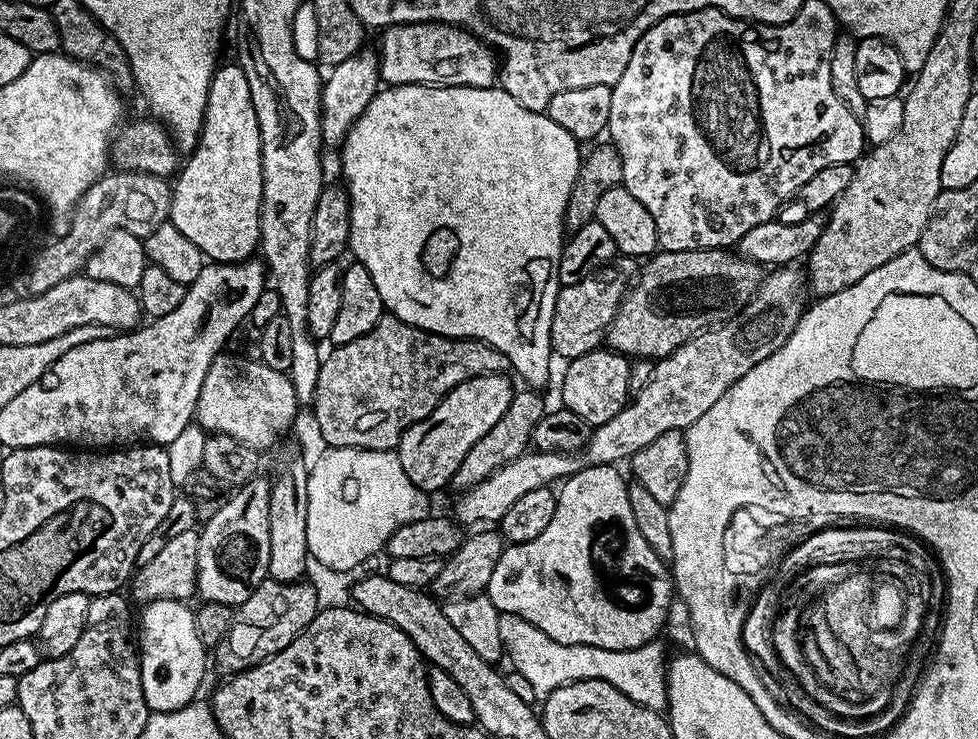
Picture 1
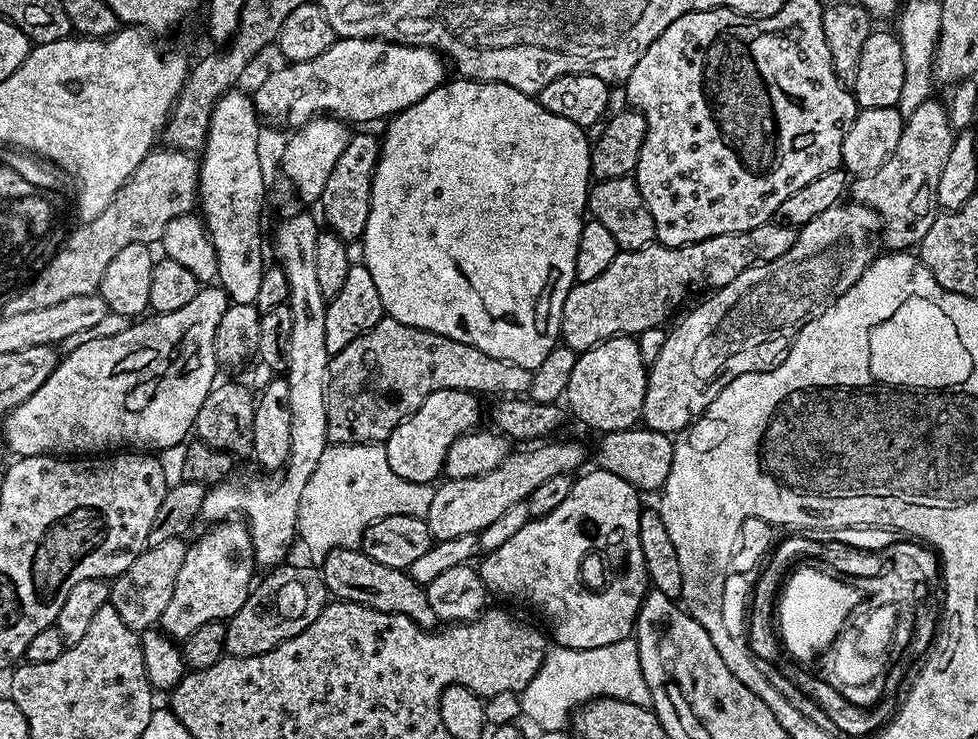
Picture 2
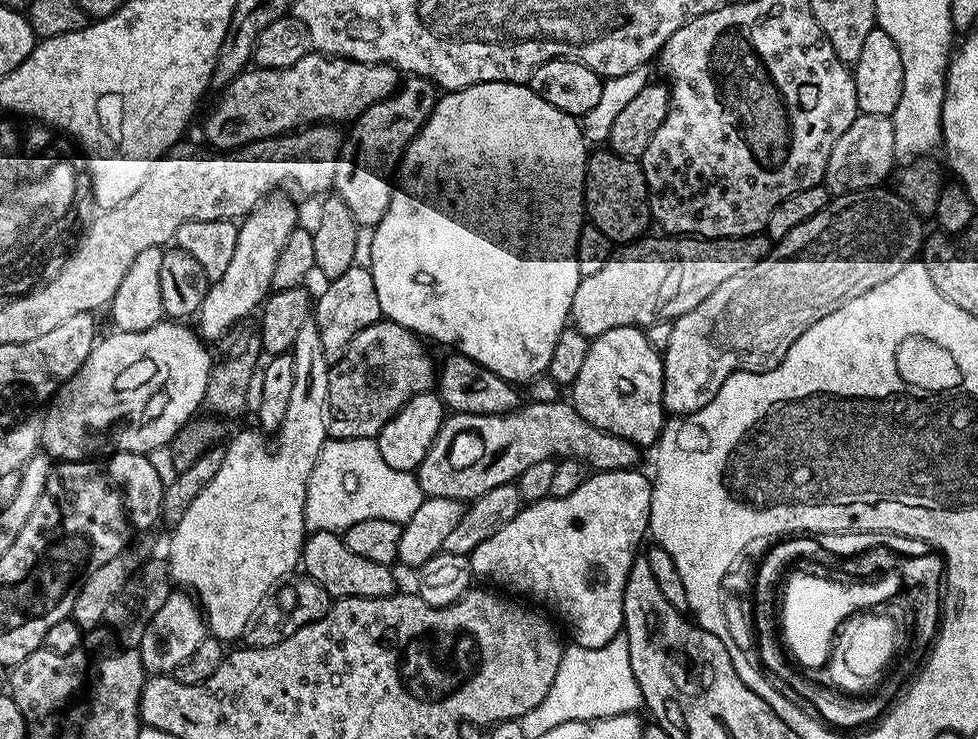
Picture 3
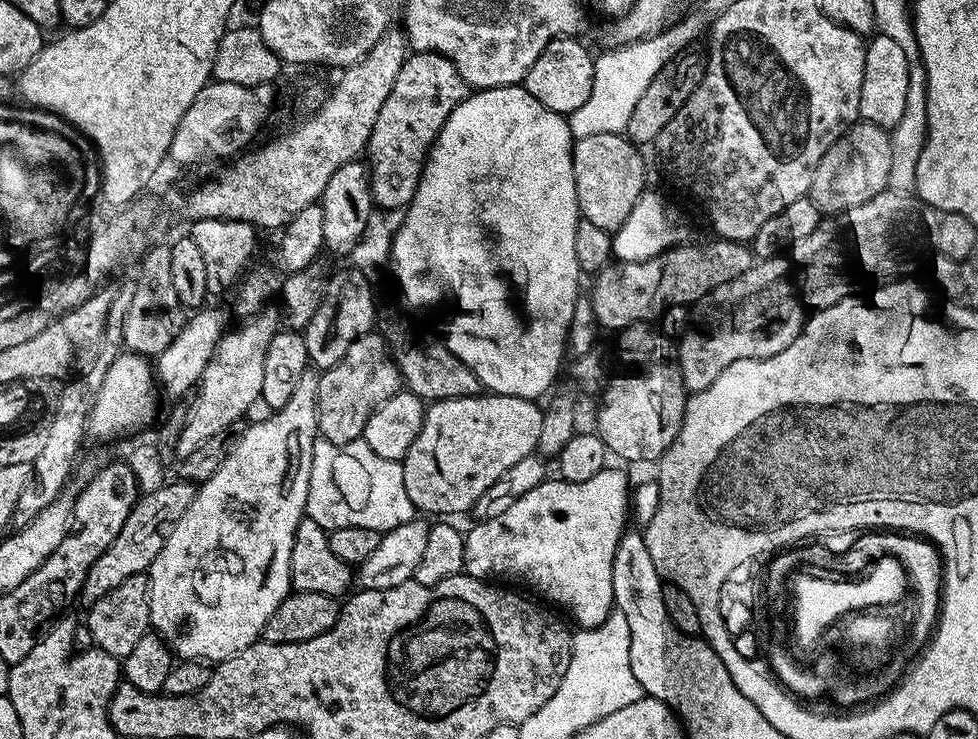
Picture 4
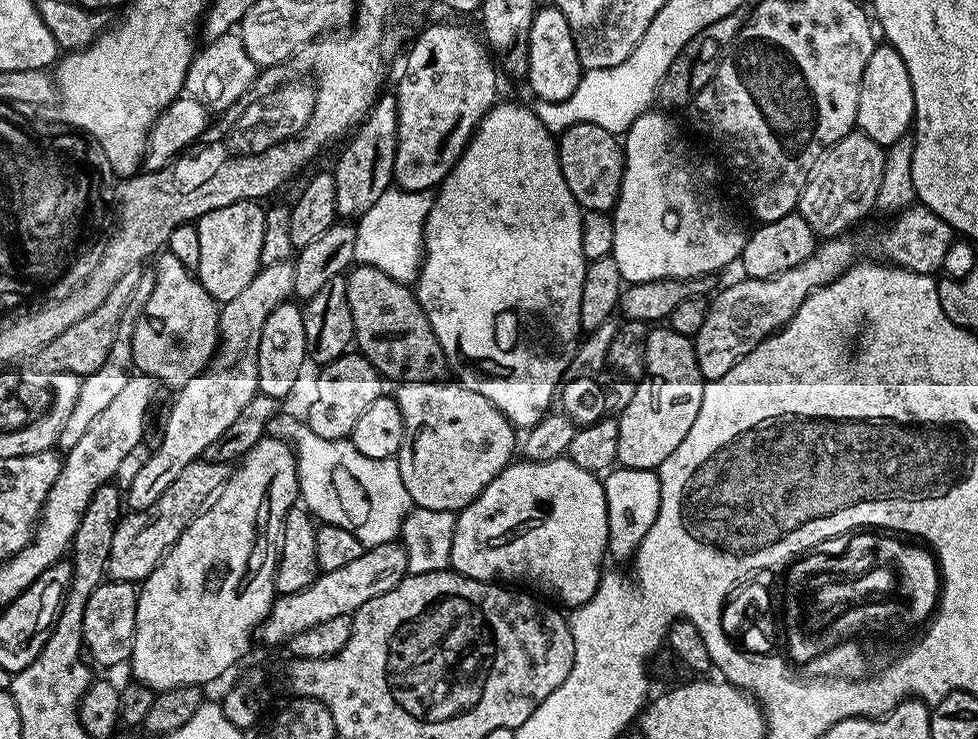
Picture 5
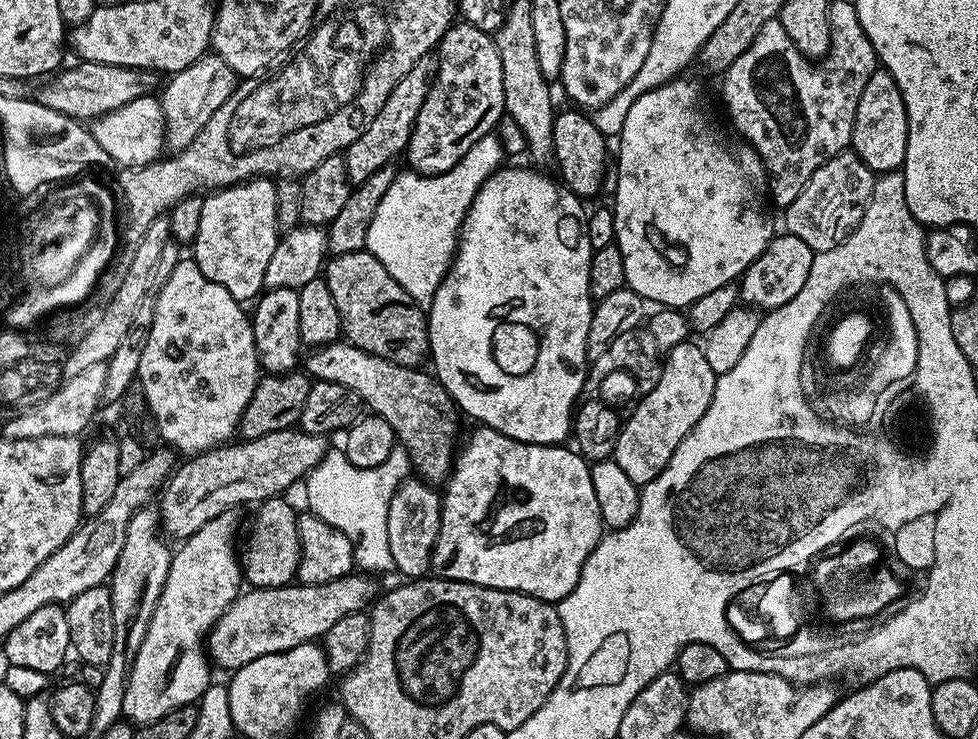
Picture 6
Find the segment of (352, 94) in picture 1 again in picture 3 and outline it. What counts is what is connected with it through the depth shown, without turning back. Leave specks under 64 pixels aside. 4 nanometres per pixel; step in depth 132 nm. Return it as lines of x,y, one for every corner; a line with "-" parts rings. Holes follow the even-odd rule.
273,194
267,200
260,201
238,224
238,242
234,242
234,254
230,257
230,266
222,273
222,278
211,281
208,293
198,313
200,328
198,332
205,341
219,341
227,332
237,327
246,316
263,305
272,292
274,266
278,254
286,247
290,234
298,227
296,208
291,199

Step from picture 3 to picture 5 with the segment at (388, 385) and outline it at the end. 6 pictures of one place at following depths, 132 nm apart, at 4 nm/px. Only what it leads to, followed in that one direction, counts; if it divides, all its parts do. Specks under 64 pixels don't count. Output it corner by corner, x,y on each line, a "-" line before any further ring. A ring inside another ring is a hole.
349,350
334,362
323,365
316,376
316,397
308,408
306,422
314,434
331,440
351,437
355,424
363,412
385,391
386,384
380,372
358,350

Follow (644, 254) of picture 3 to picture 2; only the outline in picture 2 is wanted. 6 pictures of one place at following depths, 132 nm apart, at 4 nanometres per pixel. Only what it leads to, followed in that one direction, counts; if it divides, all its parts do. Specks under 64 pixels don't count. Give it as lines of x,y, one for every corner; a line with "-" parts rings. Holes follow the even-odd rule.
769,222
762,226
754,226
754,230
735,232
734,234
718,234
714,238
706,238
702,242
687,244
681,248
671,248
659,242
653,242
645,248
636,248
632,252
620,251
598,274
598,278
590,278
590,282
573,284
568,292
566,302
562,306
562,322
560,323
560,340
563,347
573,348
578,354
598,346
604,340
615,336
635,337
648,328
663,325
664,319
671,314
672,308
680,304
680,300
687,298
691,292
699,288
715,290
734,282
742,270
750,270
759,264
774,262
774,258
782,258
790,246
794,246
797,229
793,225
783,222

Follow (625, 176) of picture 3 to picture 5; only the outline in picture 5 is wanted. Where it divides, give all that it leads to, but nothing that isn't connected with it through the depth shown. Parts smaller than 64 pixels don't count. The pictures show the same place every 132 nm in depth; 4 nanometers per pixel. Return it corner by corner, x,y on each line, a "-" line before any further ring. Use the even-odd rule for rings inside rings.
590,122
575,124
559,133
556,153
562,178
566,178
566,186
570,186
570,194
574,194
581,209
584,212
611,213
620,197
624,173
624,150
617,133
602,130
602,126

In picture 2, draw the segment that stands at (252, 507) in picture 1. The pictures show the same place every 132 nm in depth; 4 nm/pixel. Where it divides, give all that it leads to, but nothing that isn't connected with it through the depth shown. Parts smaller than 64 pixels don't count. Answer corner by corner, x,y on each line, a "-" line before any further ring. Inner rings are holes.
229,518
213,528
216,528
213,532
188,544
182,571
178,573
178,586
174,586
174,598
170,598
166,610
162,610
159,627
177,642
190,638
190,634
194,634
198,626
206,626
206,622
231,620
238,610
242,610
254,584
252,575
258,568
254,563
256,551
247,523

